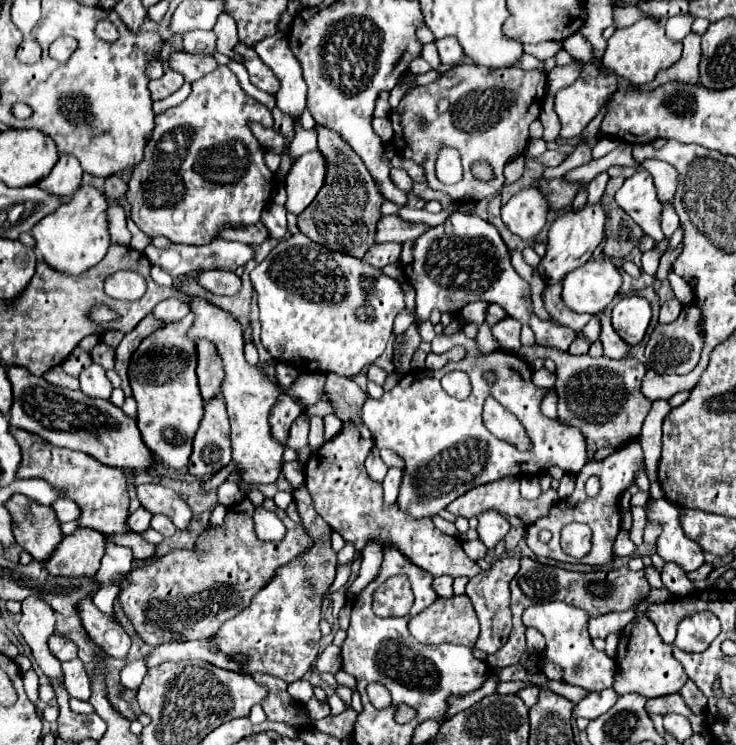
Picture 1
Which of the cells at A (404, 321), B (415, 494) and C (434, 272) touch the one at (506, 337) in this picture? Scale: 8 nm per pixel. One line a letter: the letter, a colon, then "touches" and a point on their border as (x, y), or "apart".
A: apart
B: touches (508, 352)
C: touches (515, 319)

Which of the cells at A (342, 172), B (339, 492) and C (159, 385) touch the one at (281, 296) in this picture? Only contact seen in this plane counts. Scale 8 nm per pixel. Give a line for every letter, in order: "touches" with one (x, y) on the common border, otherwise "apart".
A: touches (329, 247)
B: touches (339, 375)
C: apart

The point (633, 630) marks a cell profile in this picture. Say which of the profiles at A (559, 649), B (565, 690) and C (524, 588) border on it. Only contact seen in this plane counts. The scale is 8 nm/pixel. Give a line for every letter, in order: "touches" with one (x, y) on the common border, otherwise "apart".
A: touches (614, 672)
B: apart
C: touches (643, 597)

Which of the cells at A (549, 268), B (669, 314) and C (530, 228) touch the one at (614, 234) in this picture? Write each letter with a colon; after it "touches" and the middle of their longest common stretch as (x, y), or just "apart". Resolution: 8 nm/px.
A: touches (605, 216)
B: apart
C: apart

